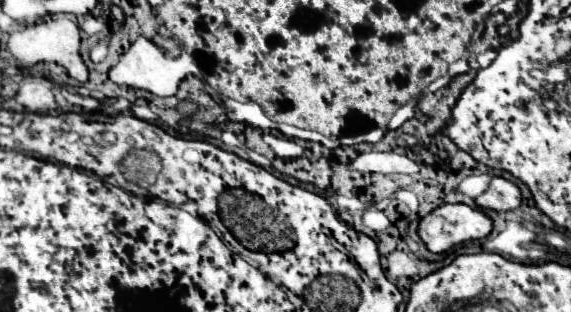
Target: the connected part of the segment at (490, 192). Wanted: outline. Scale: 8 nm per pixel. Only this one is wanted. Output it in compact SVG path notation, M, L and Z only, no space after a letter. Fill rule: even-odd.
M492 178L490 188L476 198L476 204L484 210L496 210L496 212L510 212L520 208L522 194L516 184L504 180L504 178Z

